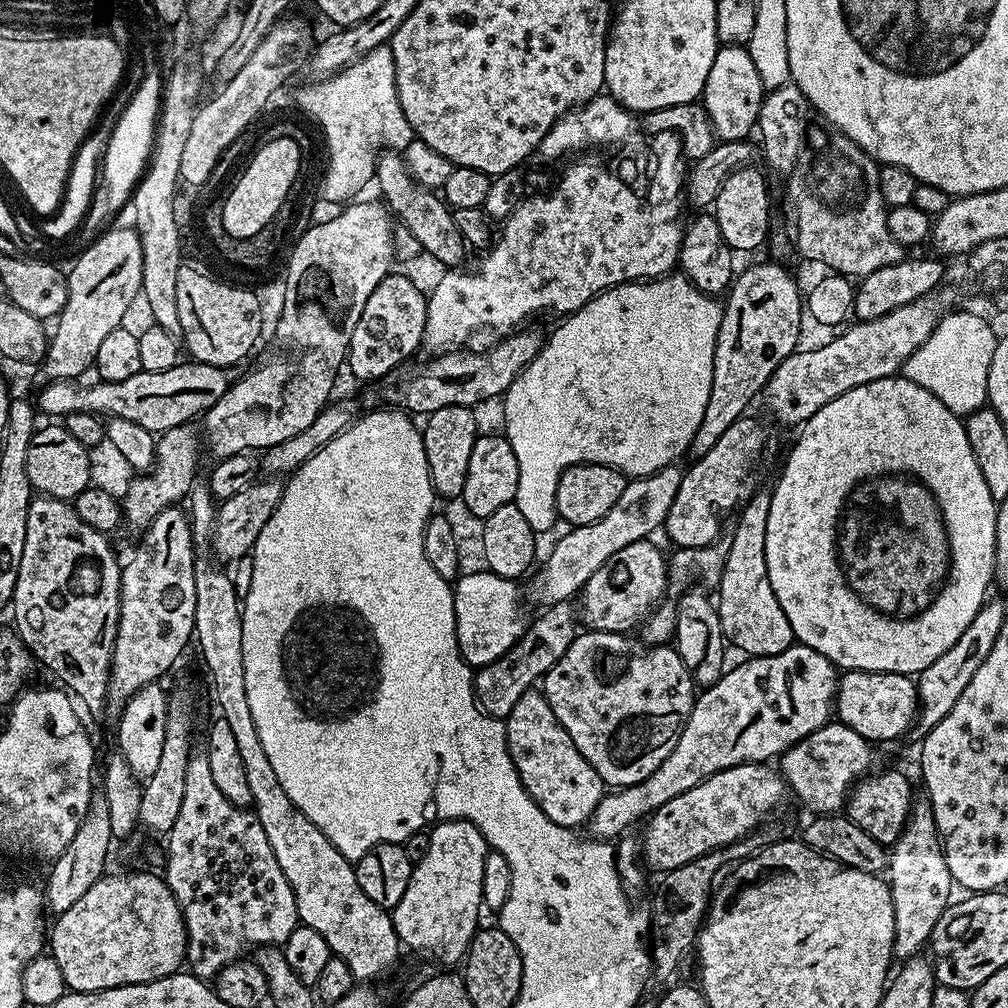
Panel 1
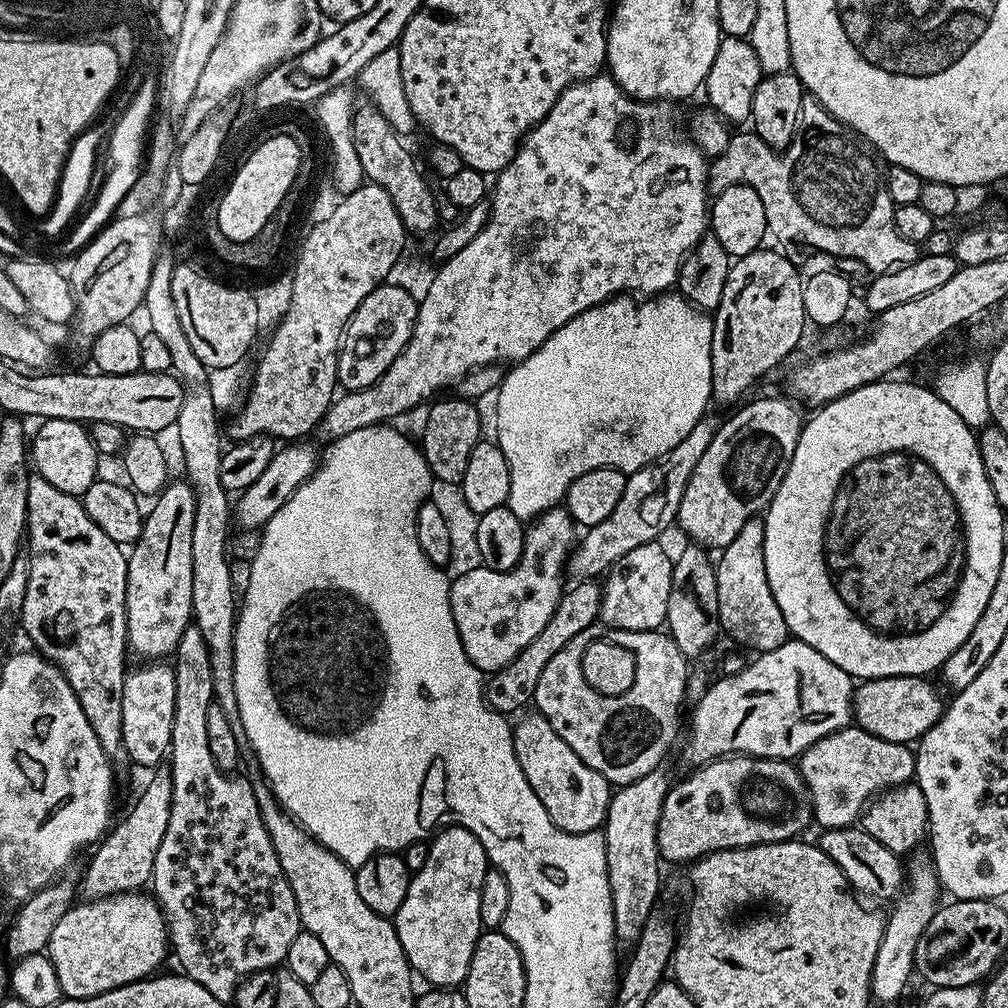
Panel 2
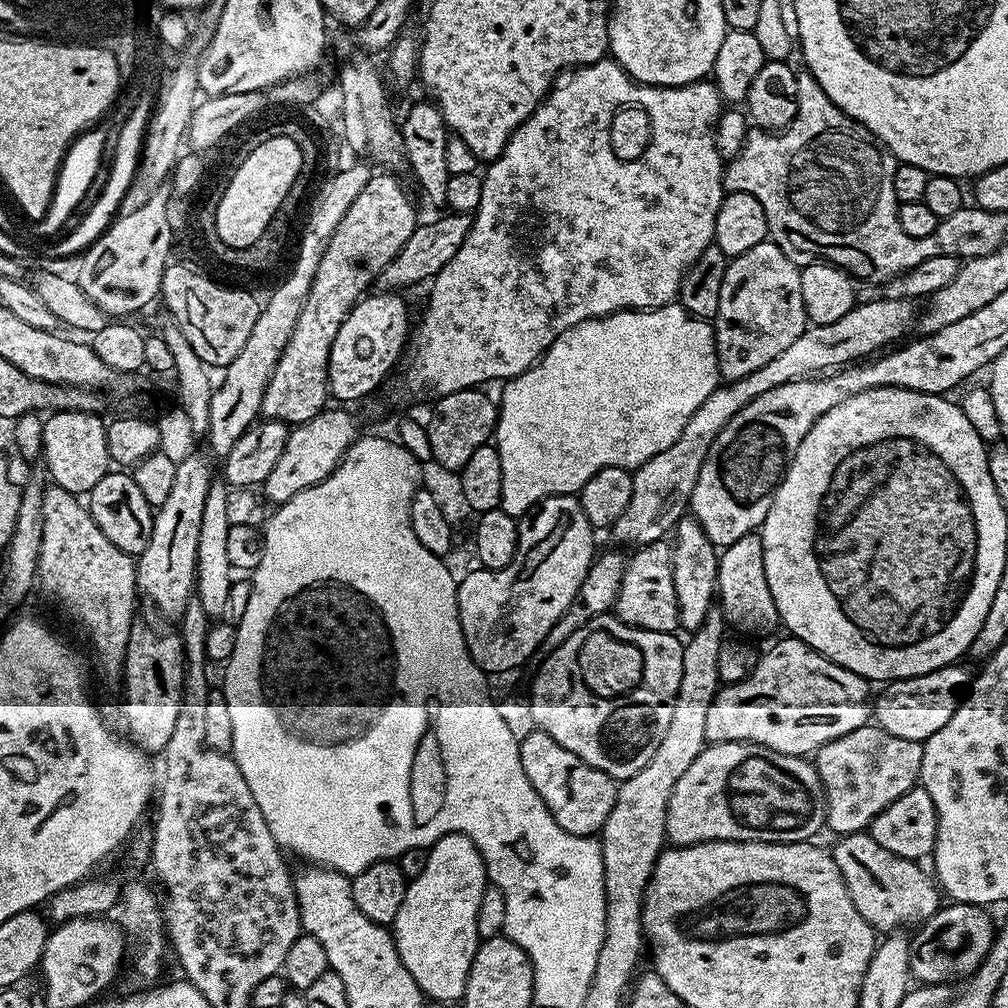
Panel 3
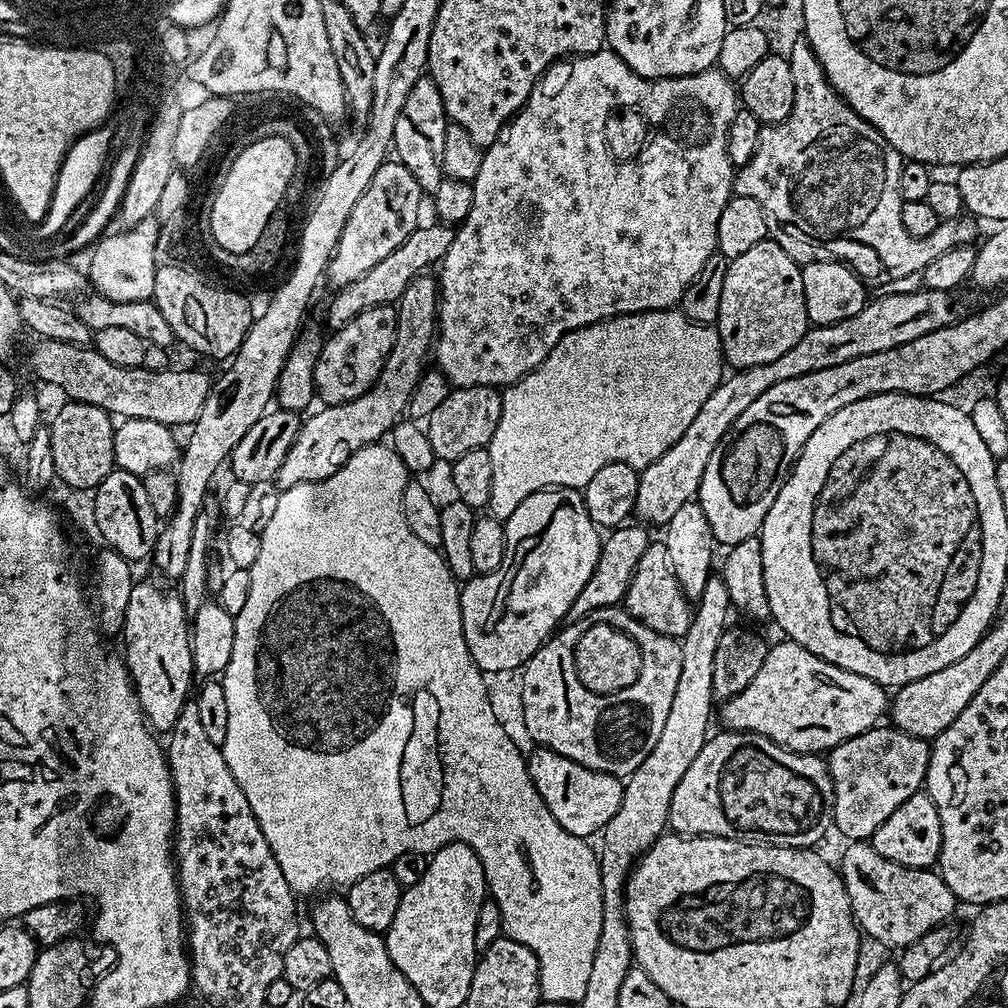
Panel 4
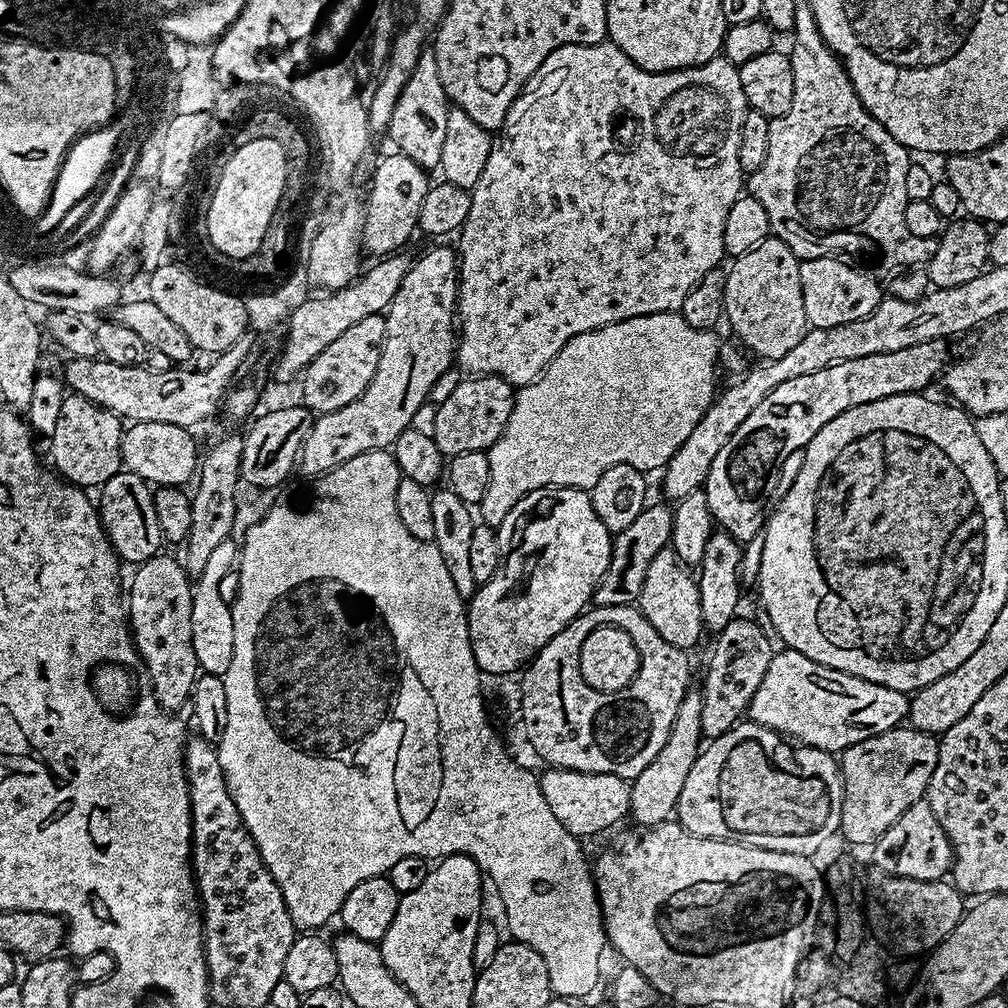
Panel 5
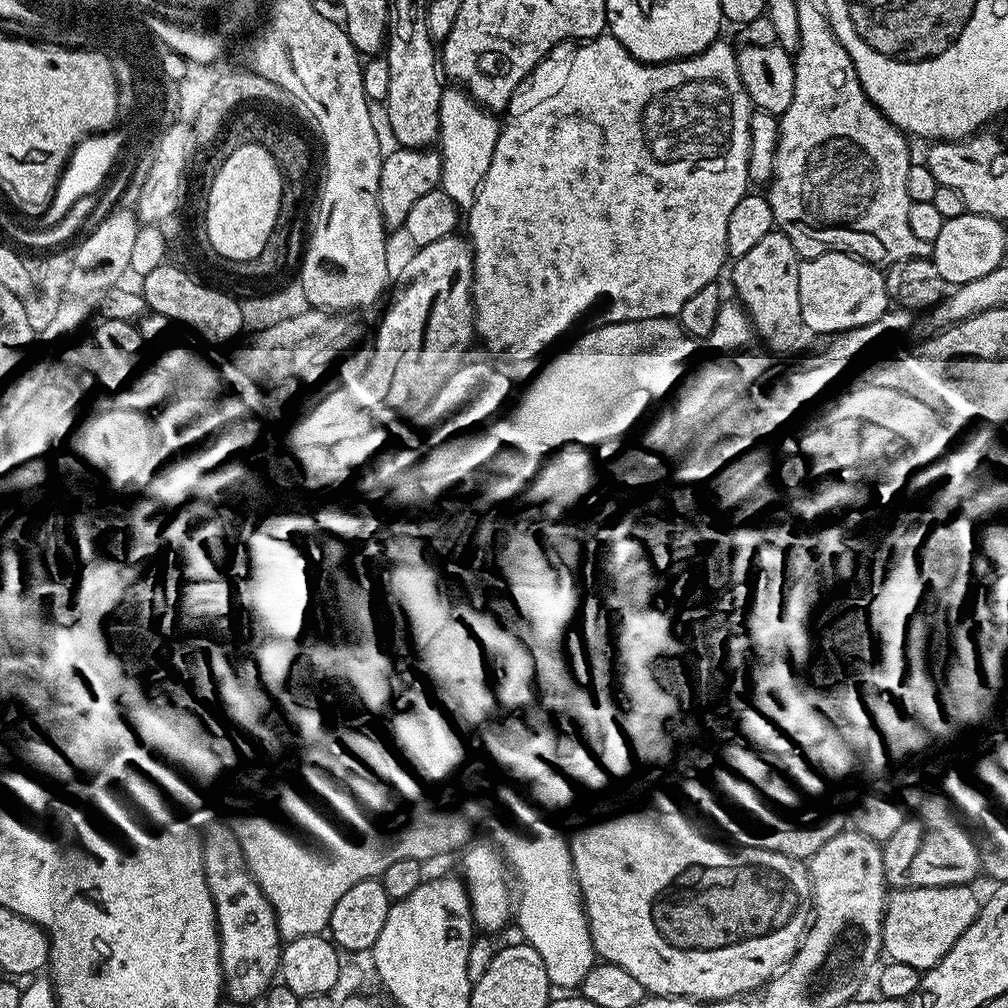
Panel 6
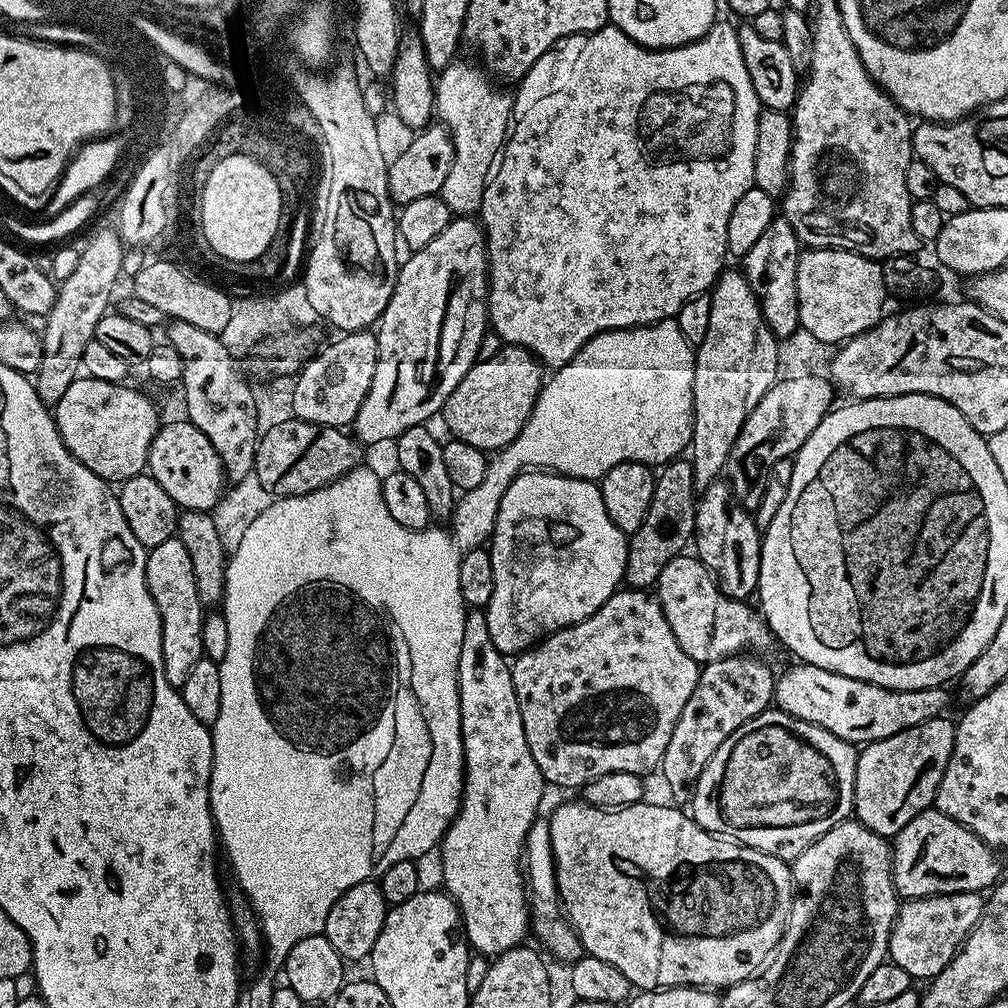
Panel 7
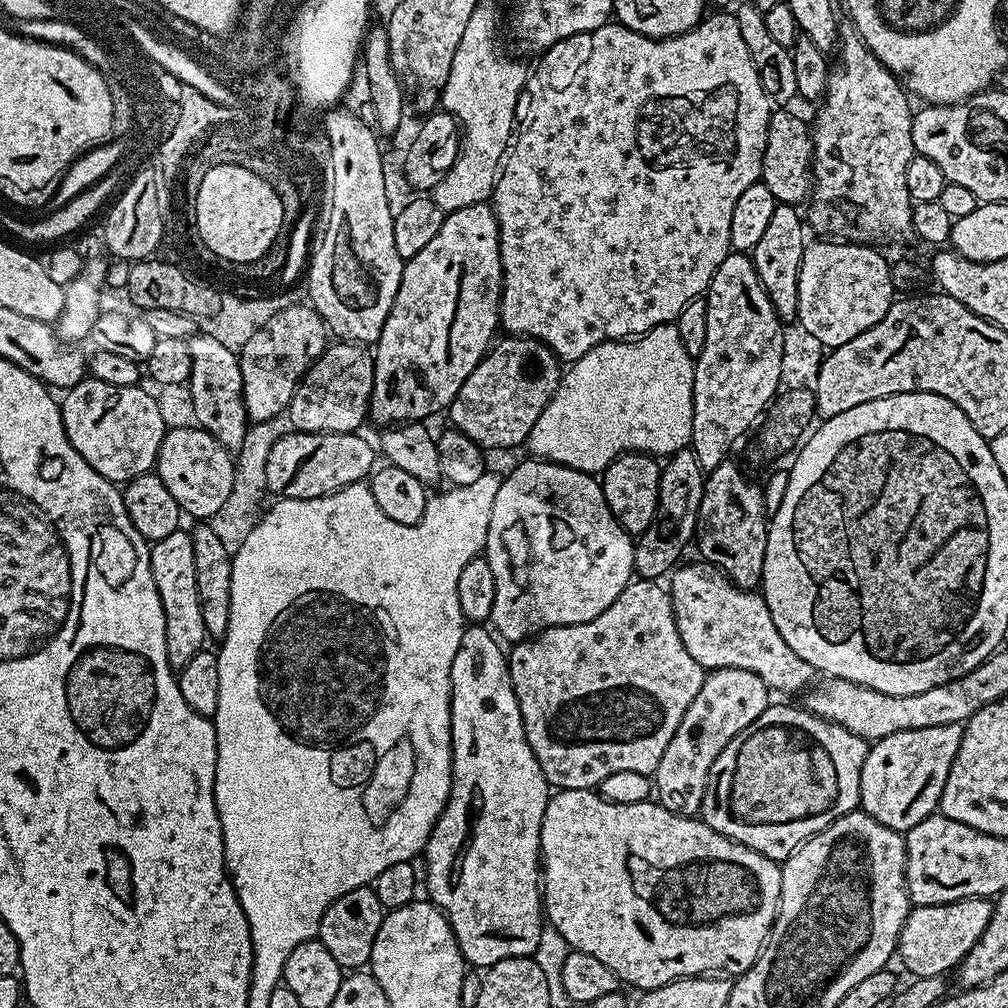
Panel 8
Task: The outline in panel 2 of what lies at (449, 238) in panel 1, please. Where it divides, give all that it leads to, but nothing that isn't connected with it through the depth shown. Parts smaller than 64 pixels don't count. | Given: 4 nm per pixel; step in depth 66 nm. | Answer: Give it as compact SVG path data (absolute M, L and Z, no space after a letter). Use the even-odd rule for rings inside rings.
M364 102L361 108L359 105L353 111L352 137L354 150L358 150L358 162L365 177L371 183L382 186L386 194L390 194L390 202L394 202L394 210L398 210L398 218L402 218L405 233L412 235L413 232L416 236L424 236L427 232L435 233L439 221L435 204L436 192L424 181L415 158L408 153L408 148L404 145L407 143L399 132L392 129L390 121L377 110L375 104Z

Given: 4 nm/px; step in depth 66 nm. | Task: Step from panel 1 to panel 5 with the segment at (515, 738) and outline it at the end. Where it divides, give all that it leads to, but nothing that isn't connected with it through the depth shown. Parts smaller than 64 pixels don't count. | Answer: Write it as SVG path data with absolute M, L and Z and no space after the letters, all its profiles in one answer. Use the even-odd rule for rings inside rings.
M549 767L538 779L547 806L571 836L585 838L598 834L629 815L631 781L618 775Z

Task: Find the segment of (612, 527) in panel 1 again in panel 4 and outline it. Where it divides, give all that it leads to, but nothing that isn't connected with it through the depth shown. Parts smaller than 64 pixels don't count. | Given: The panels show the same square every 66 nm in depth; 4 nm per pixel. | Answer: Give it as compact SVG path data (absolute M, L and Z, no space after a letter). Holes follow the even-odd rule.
M933 288L919 291L892 292L877 300L869 299L864 308L854 314L854 318L809 327L807 334L794 342L794 346L790 346L782 358L774 358L774 362L766 362L762 366L733 371L733 376L725 375L710 398L702 402L702 410L694 414L694 422L686 426L686 434L682 434L682 438L678 438L678 442L674 442L674 446L662 454L662 458L640 472L635 519L648 526L663 526L670 522L672 515L684 503L694 499L700 491L702 474L706 474L706 462L710 462L710 454L714 454L714 446L718 446L720 439L730 430L738 414L745 412L750 402L762 398L770 386L778 386L778 382L850 362L850 358L862 358L878 350L890 350L894 346L914 342L914 338L922 338L922 334L930 334L957 319L958 312L952 309L953 297L949 293Z

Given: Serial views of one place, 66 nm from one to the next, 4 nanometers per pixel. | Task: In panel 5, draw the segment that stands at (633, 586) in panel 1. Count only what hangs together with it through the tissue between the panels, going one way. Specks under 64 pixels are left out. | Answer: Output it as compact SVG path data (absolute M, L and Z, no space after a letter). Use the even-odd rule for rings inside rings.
M670 546L658 550L650 562L650 570L646 570L638 607L646 622L650 622L650 626L654 626L654 630L658 630L658 634L670 642L670 646L692 650L699 642L700 635L705 635L706 629L696 576L688 572L691 572L689 565L682 563Z

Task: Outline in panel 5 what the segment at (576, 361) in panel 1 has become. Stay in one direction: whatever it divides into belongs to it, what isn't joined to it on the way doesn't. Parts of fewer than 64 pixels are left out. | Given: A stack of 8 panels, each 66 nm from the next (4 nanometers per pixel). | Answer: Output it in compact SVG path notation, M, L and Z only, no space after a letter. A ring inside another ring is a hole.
M659 312L626 318L622 322L607 324L570 338L570 342L566 342L566 346L562 346L562 350L558 350L556 357L549 362L540 379L533 384L527 384L515 393L508 428L498 438L498 442L494 442L494 446L487 451L490 462L490 486L486 504L489 504L497 514L503 514L511 510L523 496L539 488L559 486L591 490L594 482L602 478L602 470L619 464L629 464L645 474L652 474L655 468L656 471L663 469L664 465L670 462L670 458L674 458L678 446L682 446L682 442L690 438L690 430L698 426L698 422L704 417L704 412L712 405L714 393L717 391L716 368L718 369L722 347L722 340L719 340L716 334L715 331L706 328L690 326L690 322L686 322L679 312Z

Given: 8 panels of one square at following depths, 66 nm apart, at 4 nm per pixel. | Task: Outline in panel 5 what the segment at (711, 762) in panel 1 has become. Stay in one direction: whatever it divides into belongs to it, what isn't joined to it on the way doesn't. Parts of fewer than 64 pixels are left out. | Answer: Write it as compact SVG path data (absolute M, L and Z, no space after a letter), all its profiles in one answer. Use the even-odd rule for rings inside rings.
M791 650L783 651L777 651L773 655L770 670L766 670L766 678L758 686L758 690L754 690L754 698L748 704L747 710L751 723L772 728L781 736L791 738L801 745L820 748L823 752L833 754L839 754L851 744L857 744L891 728L901 727L905 723L910 712L910 700L905 693L890 690L886 686L878 686L874 682L851 676L842 670L827 668L806 658L806 654L798 654Z

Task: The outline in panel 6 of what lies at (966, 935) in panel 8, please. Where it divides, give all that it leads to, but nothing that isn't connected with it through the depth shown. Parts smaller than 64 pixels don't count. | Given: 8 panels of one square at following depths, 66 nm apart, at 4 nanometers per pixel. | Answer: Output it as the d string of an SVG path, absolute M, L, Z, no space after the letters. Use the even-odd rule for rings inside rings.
M966 884L954 886L926 886L925 888L901 888L889 895L884 910L882 926L882 952L889 961L906 963L919 970L927 970L937 964L962 938L962 934L980 913L981 897L972 893Z

